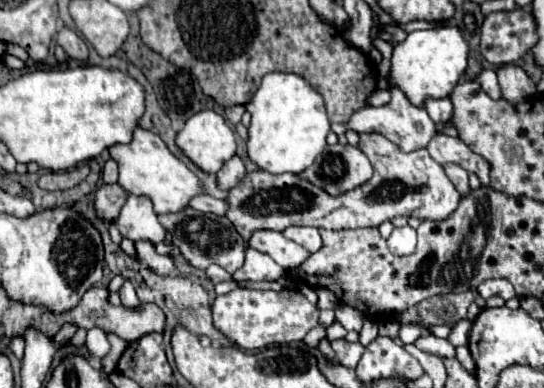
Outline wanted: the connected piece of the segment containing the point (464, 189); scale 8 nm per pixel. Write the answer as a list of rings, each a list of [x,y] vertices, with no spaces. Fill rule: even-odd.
[[[446,165],[444,171],[450,177],[450,181],[456,185],[456,189],[458,189],[460,195],[468,195],[472,191],[470,185],[468,185],[468,173],[462,167],[458,167],[458,165]]]

